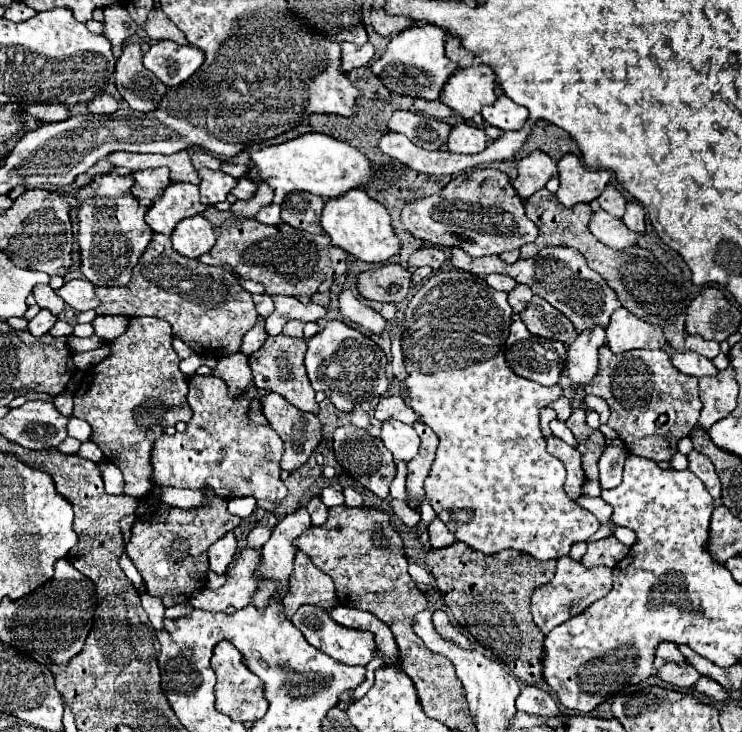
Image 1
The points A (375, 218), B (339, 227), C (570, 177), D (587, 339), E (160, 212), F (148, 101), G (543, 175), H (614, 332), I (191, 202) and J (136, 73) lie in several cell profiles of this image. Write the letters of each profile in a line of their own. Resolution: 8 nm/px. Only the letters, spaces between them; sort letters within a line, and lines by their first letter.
A B
C
D
E I
F J
G
H

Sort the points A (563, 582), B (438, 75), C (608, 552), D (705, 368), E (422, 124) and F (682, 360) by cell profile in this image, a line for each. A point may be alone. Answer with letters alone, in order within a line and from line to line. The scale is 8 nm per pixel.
A
B
C
D F
E

